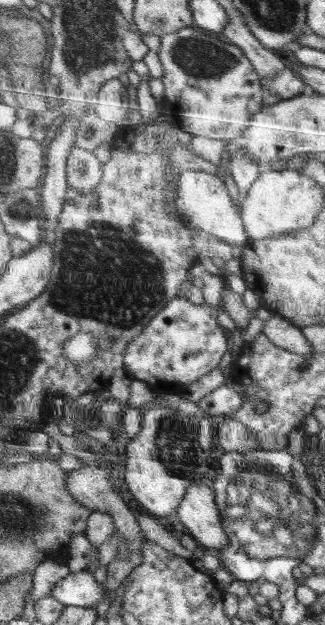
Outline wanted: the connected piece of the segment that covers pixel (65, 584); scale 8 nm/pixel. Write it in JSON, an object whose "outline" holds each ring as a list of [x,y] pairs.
{"outline":[[[82,570],[66,575],[54,585],[50,597],[56,601],[78,607],[97,605],[108,596],[108,589],[104,582],[96,582],[94,575]]]}

